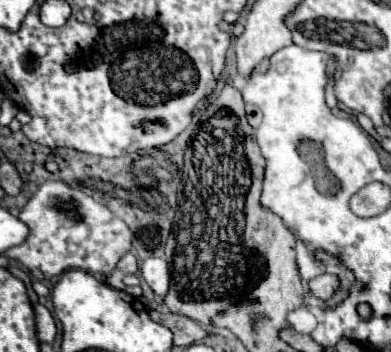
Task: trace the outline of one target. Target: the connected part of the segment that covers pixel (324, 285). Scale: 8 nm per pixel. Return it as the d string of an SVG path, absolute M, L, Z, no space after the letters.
M321 274L321 276L317 276L317 278L313 278L313 280L309 282L309 290L311 290L317 298L327 300L327 298L333 294L333 290L337 288L337 284L339 284L339 280L337 280L335 274Z

